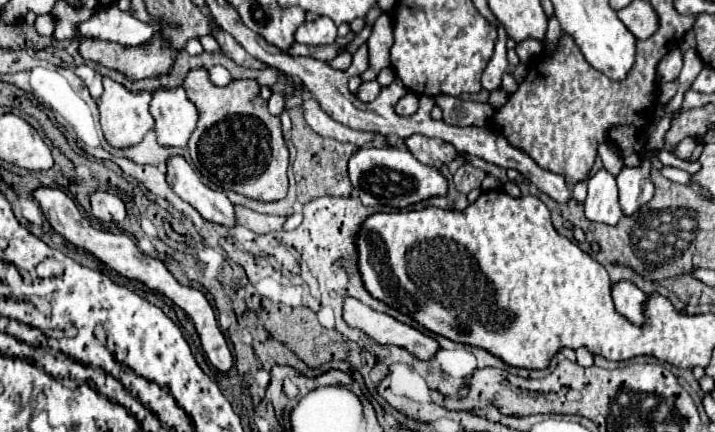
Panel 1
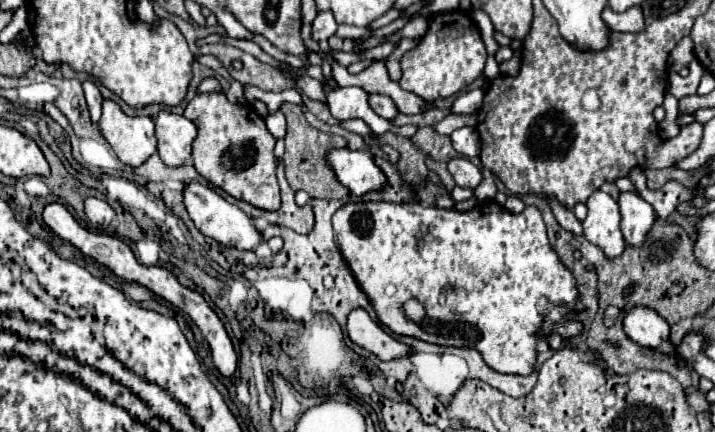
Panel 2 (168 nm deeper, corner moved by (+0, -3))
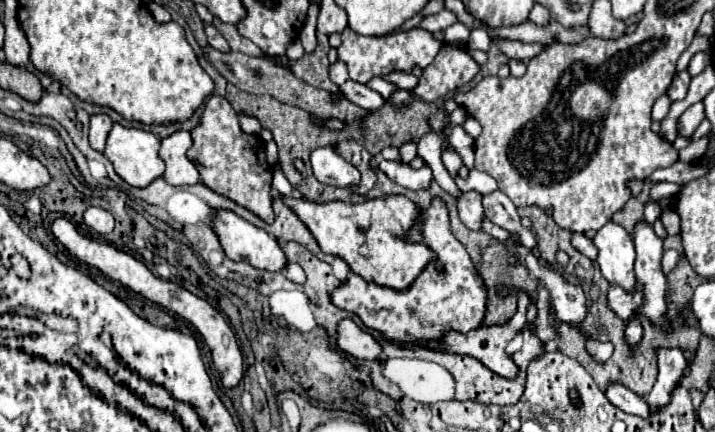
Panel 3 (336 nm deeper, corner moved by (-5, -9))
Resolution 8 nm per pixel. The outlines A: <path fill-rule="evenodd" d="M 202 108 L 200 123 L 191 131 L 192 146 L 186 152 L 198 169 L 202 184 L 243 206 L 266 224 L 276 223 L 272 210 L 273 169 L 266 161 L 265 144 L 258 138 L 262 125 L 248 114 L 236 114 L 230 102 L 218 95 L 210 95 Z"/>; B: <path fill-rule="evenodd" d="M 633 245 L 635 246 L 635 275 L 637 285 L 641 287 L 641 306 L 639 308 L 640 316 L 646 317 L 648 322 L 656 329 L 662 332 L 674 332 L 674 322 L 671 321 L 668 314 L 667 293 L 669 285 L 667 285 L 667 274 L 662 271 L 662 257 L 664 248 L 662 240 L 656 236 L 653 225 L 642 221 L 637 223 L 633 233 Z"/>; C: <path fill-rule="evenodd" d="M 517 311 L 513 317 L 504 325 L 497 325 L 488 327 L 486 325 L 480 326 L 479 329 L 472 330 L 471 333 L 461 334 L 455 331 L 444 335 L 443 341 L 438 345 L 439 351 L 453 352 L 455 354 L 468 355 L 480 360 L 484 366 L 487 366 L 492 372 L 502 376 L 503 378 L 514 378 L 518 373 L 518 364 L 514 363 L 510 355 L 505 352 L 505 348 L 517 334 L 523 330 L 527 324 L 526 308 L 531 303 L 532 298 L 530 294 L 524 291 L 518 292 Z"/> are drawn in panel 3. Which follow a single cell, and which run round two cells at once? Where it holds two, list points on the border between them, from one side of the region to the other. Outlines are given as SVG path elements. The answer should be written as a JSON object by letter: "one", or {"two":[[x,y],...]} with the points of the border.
{"A":{"two":[[239,115],[238,122],[241,129],[246,133],[252,133],[257,136]]},"B":"one","C":"one"}

